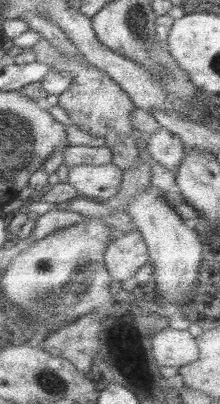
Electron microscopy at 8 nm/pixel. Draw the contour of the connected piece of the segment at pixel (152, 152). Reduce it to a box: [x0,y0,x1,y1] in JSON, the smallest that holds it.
[146,127,185,171]

